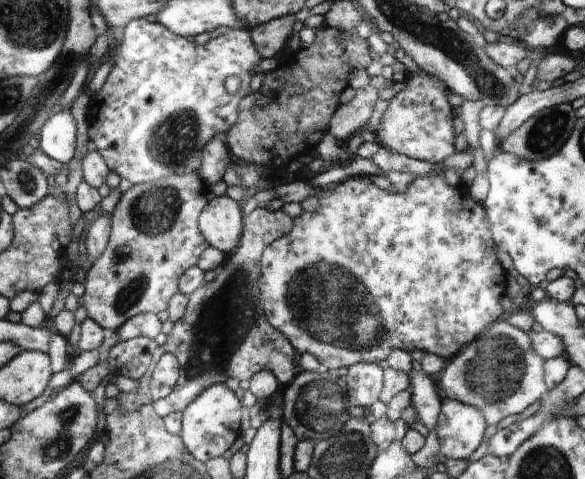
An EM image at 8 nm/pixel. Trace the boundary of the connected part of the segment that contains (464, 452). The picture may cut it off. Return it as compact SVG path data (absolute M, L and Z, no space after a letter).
M447 397L443 399L435 428L439 437L441 458L469 458L483 442L485 428L486 416L479 407Z

